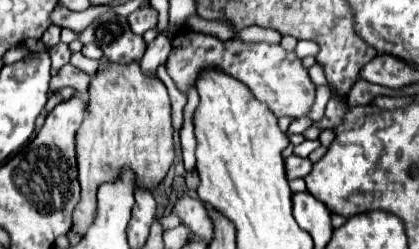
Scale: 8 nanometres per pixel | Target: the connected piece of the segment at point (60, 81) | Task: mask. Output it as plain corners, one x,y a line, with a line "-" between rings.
65,64
55,76
51,76
51,92
57,92
57,90
61,90
65,86
71,86
77,92
85,94
87,88
89,88
89,80
91,80
89,74
85,74
83,70
75,68
71,64

